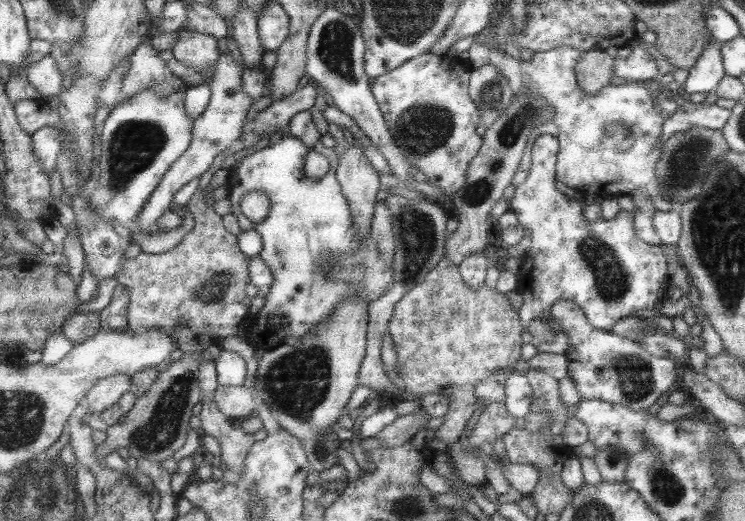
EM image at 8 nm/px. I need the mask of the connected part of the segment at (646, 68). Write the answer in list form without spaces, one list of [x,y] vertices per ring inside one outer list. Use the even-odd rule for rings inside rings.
[[[633,39],[628,44],[629,56],[615,57],[613,75],[624,81],[641,82],[641,80],[662,81],[657,73],[655,60],[646,52],[644,46],[639,46],[638,40]]]

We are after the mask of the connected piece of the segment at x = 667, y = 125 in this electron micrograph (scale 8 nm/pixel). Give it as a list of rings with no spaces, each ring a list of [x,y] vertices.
[[[678,100],[675,112],[664,116],[658,139],[663,142],[673,132],[687,130],[691,127],[719,131],[727,122],[729,115],[729,109],[719,107],[715,103],[707,106],[703,103],[693,104],[689,100]]]

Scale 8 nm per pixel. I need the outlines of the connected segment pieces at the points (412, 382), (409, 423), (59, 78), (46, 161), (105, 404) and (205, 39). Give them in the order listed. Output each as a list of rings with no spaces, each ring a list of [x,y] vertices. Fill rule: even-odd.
[[[444,256],[429,269],[419,284],[413,285],[395,304],[386,332],[394,344],[396,369],[402,389],[415,397],[424,394],[447,396],[447,412],[443,415],[439,428],[433,429],[433,440],[440,441],[443,446],[458,442],[461,430],[476,409],[478,398],[474,393],[474,384],[497,370],[513,369],[521,360],[519,348],[522,343],[522,324],[517,318],[517,311],[509,305],[509,300],[505,295],[499,295],[486,287],[477,291],[470,289],[460,279],[456,265],[449,264]]]
[[[422,409],[406,415],[397,416],[391,423],[383,426],[374,437],[380,442],[380,448],[395,448],[409,442],[410,438],[424,428],[424,422],[429,418]]]
[[[47,56],[39,62],[33,62],[25,70],[30,85],[32,85],[41,98],[60,97],[63,90],[63,71],[59,70],[57,60]]]
[[[43,127],[32,134],[33,152],[37,154],[39,162],[43,164],[47,174],[57,171],[57,158],[64,149],[64,135],[55,127]]]
[[[111,375],[99,380],[97,384],[87,393],[81,404],[86,408],[87,413],[101,414],[115,402],[125,392],[131,391],[133,379],[129,375]]]
[[[187,29],[177,32],[177,44],[172,53],[177,61],[185,63],[187,69],[195,72],[213,70],[221,59],[217,38]]]

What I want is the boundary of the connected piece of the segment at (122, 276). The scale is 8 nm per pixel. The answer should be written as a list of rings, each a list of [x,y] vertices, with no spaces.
[[[217,164],[207,173],[200,176],[200,185],[195,196],[189,201],[189,210],[193,212],[195,225],[182,238],[182,241],[172,249],[159,254],[142,252],[137,258],[125,258],[122,267],[115,279],[129,289],[131,301],[129,302],[128,326],[125,328],[131,333],[143,333],[154,328],[175,335],[179,326],[186,326],[197,336],[214,334],[219,341],[231,338],[237,334],[239,324],[252,309],[252,298],[247,296],[247,286],[251,283],[248,256],[241,250],[238,235],[231,234],[223,218],[213,206],[207,204],[205,188],[211,184],[213,174],[220,169]]]

